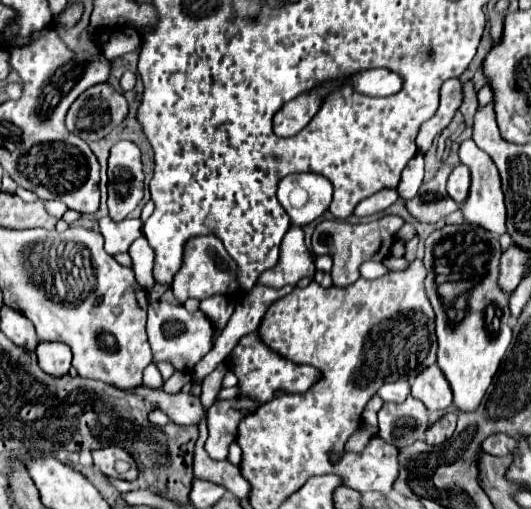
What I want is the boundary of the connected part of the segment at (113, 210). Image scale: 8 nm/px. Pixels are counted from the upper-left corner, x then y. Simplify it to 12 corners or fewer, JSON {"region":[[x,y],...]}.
{"region":[[130,141],[108,159],[108,211],[122,221],[144,197],[140,149]]}

